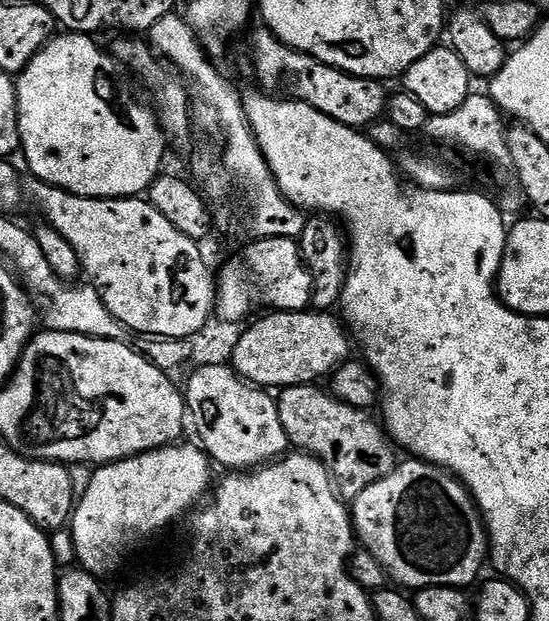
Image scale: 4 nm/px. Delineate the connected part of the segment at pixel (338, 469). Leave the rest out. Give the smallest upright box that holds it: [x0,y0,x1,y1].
[276,384,398,490]

